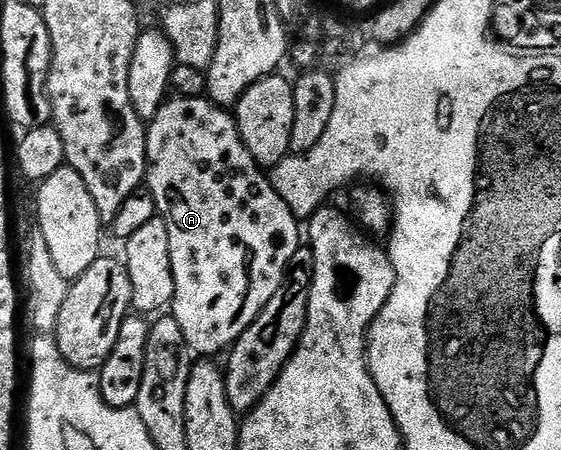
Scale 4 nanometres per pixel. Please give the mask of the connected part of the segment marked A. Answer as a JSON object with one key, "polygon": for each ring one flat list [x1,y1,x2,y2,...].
{"polygon":[[207,96,200,97,176,97,165,100,160,110,154,115,154,119,146,125,146,155,148,156,148,168,146,170,146,189,156,205,158,216,166,223,166,235,168,236,168,254,170,255,170,267,174,275,174,295,170,306,170,315,178,323,178,327,184,336,184,345,192,348,196,355,212,355,227,350,237,339,254,323,257,315,264,310,266,303,281,285,284,284,284,275,288,272,296,256,296,250,302,245,301,222,290,211,288,204,276,194,271,180,262,174,261,166,250,155,250,151,244,145,240,137,240,130,236,128,236,118,227,108,215,105]]}

